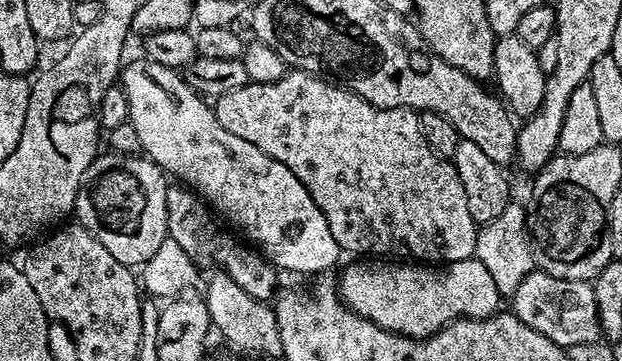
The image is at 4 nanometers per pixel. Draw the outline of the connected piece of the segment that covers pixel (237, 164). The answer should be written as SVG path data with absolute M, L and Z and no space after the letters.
M137 57L121 73L118 83L130 101L128 122L134 125L138 138L142 140L141 152L173 180L195 191L217 216L225 220L228 218L237 227L235 230L249 244L255 245L273 267L281 272L297 271L300 275L316 275L335 265L336 258L342 255L342 249L334 241L334 233L330 233L330 225L326 225L326 217L322 217L322 209L314 197L310 197L306 185L302 185L302 181L298 181L298 177L294 177L294 173L290 173L282 161L274 161L262 153L262 149L250 145L250 141L242 141L242 137L234 137L234 133L222 129L222 125L218 125L215 110L209 104L208 107L204 104L207 102L196 94L179 70Z

